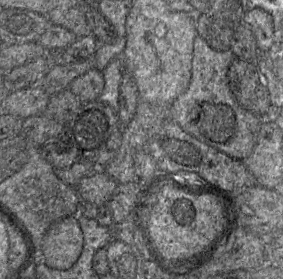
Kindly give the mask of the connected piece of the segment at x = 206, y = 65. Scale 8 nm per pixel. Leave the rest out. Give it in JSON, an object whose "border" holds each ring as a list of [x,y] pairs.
{"border":[[[197,35],[194,40],[189,87],[169,106],[170,120],[199,141],[240,161],[253,151],[263,118],[243,109],[228,85],[228,70],[235,55],[231,50],[216,51]]]}

